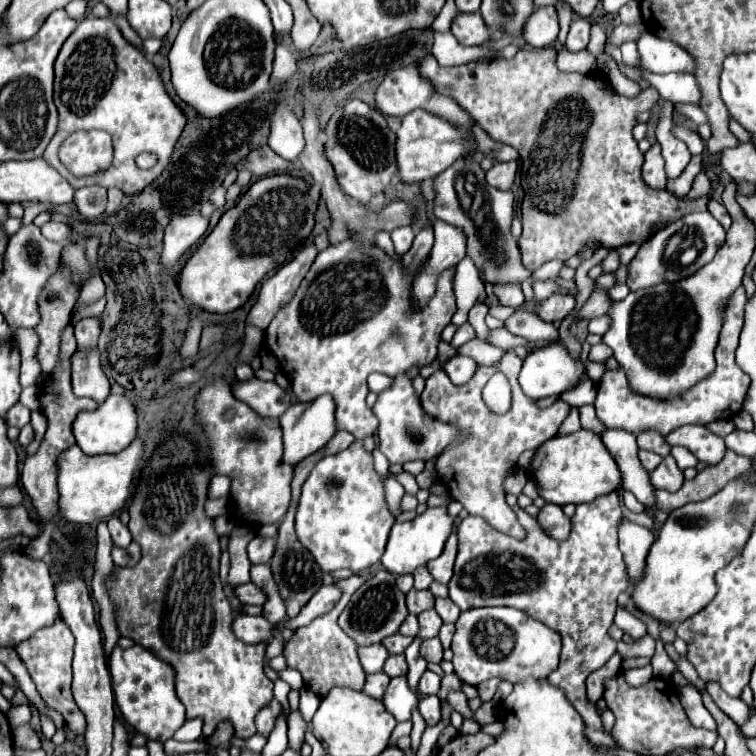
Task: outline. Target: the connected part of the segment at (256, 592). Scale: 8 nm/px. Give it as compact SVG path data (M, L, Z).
M252 582L242 584L242 586L236 586L234 588L234 596L238 598L240 604L256 604L256 606L262 606L266 602L266 594L260 588L256 588Z

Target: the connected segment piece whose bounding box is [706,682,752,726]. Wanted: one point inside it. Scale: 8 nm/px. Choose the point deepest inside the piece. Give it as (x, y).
(739, 712)

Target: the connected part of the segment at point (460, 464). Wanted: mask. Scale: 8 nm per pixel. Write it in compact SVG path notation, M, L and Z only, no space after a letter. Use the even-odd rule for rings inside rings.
M506 352L498 364L482 366L478 364L476 374L462 386L456 386L446 378L444 370L438 370L426 380L426 388L422 392L422 408L440 422L456 424L460 430L466 430L470 436L464 442L448 446L436 460L438 478L446 484L450 496L468 510L472 516L484 518L492 528L522 540L526 530L520 526L514 510L506 504L504 480L518 468L518 456L524 450L538 448L544 440L556 436L560 424L568 416L570 406L562 400L556 400L550 408L538 408L536 400L528 398L520 384L518 372L522 368L522 360L514 352ZM494 372L502 372L512 386L512 406L506 414L494 414L482 400L482 388L490 380Z

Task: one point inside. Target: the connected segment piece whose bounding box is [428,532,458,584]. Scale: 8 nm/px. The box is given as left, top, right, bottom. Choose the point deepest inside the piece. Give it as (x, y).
(441, 568)

